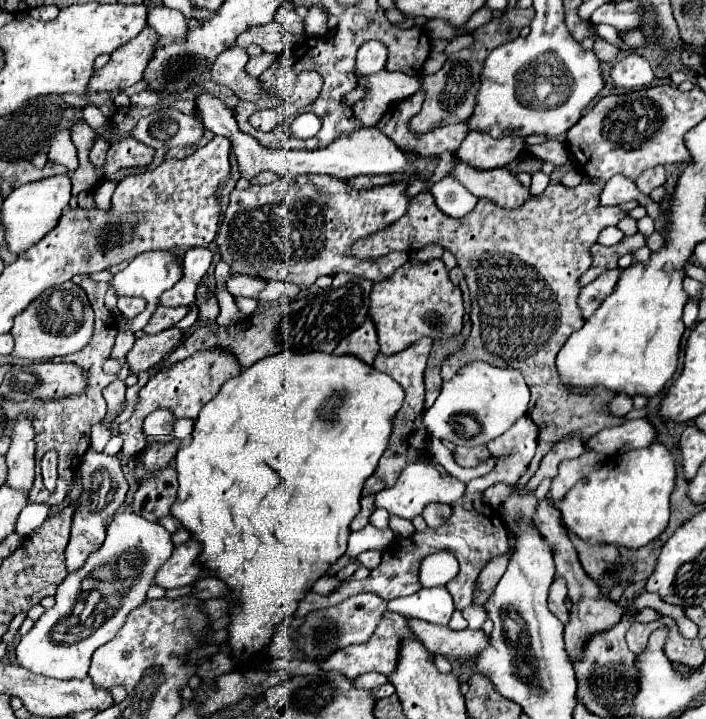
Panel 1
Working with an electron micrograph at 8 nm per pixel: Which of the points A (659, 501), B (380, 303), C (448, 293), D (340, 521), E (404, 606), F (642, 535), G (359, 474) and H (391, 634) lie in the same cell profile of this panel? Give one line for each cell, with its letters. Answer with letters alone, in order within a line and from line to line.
A F
B C
D G
E
H

